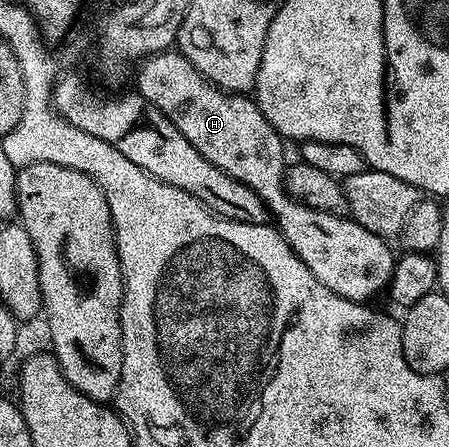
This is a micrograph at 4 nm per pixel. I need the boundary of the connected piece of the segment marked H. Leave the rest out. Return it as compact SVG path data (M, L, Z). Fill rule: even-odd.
M164 52L152 54L150 58L144 58L138 63L139 87L137 93L155 105L165 116L177 126L178 132L189 140L190 144L205 158L209 164L213 164L225 172L233 180L253 188L257 196L267 205L270 217L277 227L283 239L289 244L289 248L305 264L309 272L325 288L329 288L337 296L341 296L350 302L366 303L367 298L379 294L391 285L391 273L397 261L387 242L381 240L373 232L361 228L350 217L338 218L329 216L320 210L314 210L295 202L283 188L283 146L285 140L275 131L273 124L265 120L265 116L259 110L254 97L242 94L228 94L226 90L219 90L208 78L202 78L195 68L189 64L186 57L178 52Z

